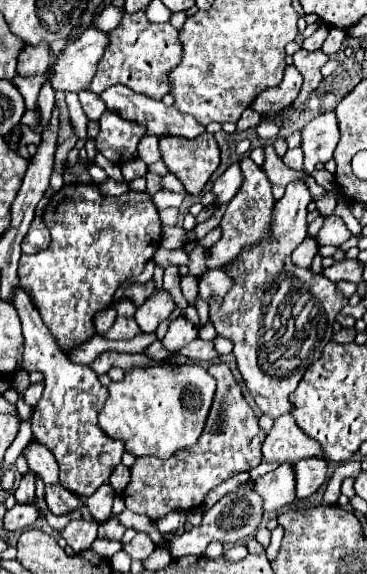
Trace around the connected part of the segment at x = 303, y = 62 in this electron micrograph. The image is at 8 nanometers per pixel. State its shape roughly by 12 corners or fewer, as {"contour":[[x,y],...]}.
{"contour":[[296,51],[294,65],[304,85],[282,113],[292,113],[320,85],[320,67],[328,61],[324,51]]}

